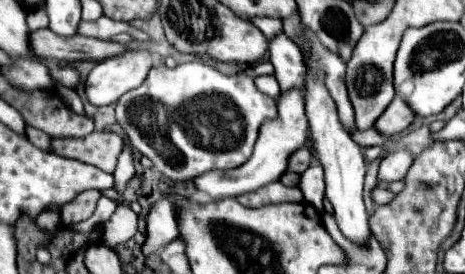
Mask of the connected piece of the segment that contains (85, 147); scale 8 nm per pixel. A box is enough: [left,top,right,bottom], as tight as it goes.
[53,132,123,174]

